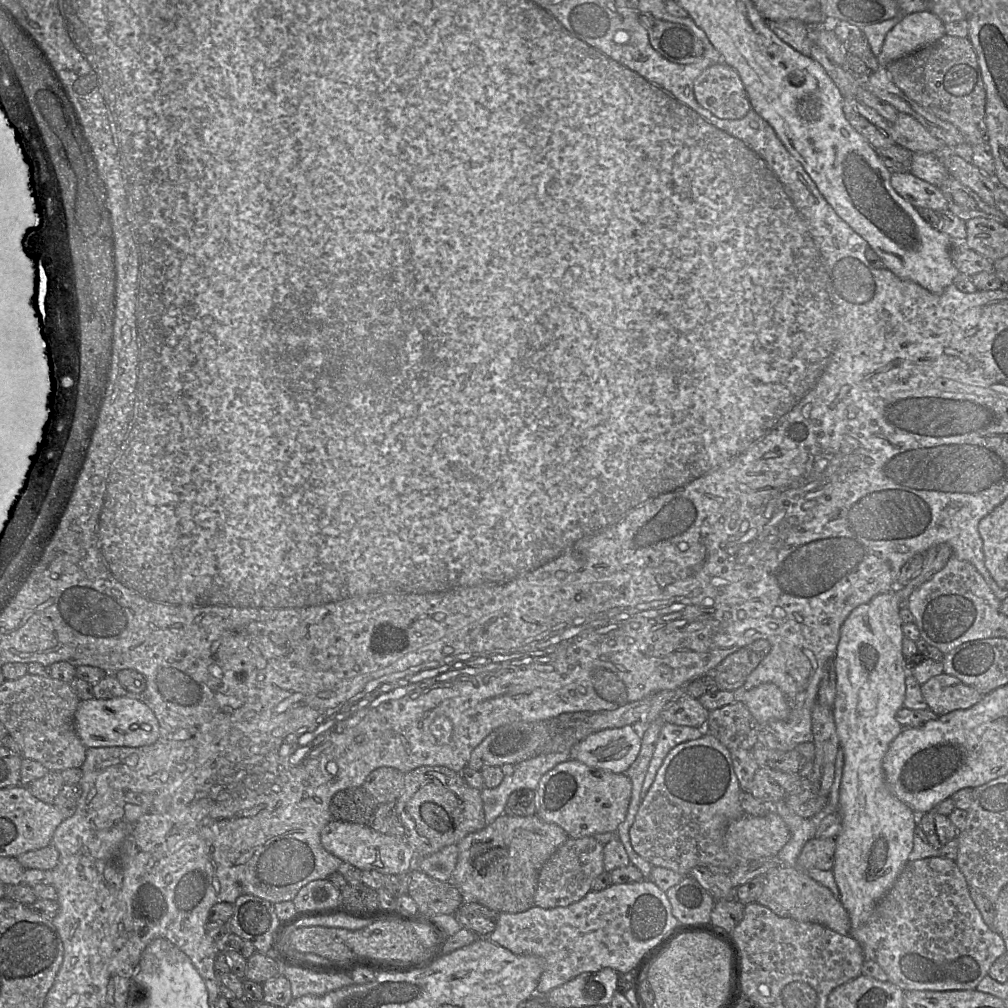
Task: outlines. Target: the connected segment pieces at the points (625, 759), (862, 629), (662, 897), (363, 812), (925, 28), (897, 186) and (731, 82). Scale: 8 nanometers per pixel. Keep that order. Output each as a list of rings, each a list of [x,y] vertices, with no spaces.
[[[626,725],[590,734],[571,751],[571,759],[612,773],[625,773],[641,749],[641,728]]]
[[[892,590],[879,594],[868,603],[855,608],[841,626],[834,656],[836,697],[832,711],[836,733],[844,750],[844,769],[838,808],[841,829],[835,838],[836,849],[832,872],[839,889],[839,900],[849,915],[852,930],[867,921],[908,862],[917,826],[918,815],[889,790],[883,771],[883,759],[888,748],[903,729],[895,718],[896,712],[903,707],[907,673],[902,653],[904,636],[903,622],[899,617],[901,607],[903,605],[896,596],[896,591]]]
[[[651,880],[629,884],[611,884],[604,890],[588,892],[582,899],[565,907],[544,909],[532,906],[519,913],[499,913],[495,929],[488,936],[493,943],[516,955],[533,955],[543,961],[536,994],[545,994],[585,972],[611,968],[618,973],[631,971],[641,955],[675,928],[682,925],[672,913],[666,895]]]
[[[363,787],[337,792],[331,799],[329,810],[332,820],[371,824],[378,803]]]
[[[930,11],[904,16],[886,35],[877,60],[881,67],[918,49],[931,45],[945,35],[944,23]]]
[[[892,172],[890,182],[893,189],[915,208],[929,208],[936,212],[948,210],[941,190],[910,172]]]
[[[726,63],[714,64],[706,68],[695,79],[693,89],[697,102],[718,118],[742,119],[752,109],[739,74]]]

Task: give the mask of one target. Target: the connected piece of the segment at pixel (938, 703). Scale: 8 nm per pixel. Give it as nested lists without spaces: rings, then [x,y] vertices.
[[[944,672],[922,684],[921,693],[929,709],[938,716],[970,708],[983,697],[978,690]]]

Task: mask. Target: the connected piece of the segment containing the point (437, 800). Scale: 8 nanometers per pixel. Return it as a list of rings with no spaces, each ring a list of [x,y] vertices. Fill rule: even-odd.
[[[421,766],[405,773],[404,788],[396,801],[396,811],[405,830],[405,840],[415,850],[417,857],[431,855],[448,845],[457,845],[465,836],[487,825],[481,790],[469,786],[461,773],[444,766]]]

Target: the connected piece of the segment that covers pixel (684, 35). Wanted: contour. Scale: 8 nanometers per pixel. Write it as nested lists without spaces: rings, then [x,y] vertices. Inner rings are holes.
[[[640,14],[639,21],[647,30],[653,49],[677,64],[691,64],[703,54],[703,45],[687,26]]]

